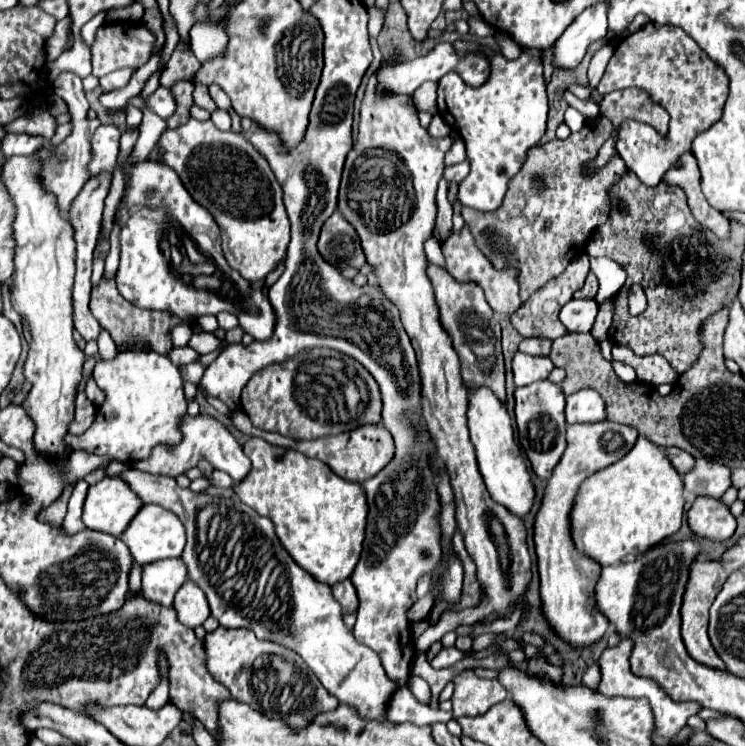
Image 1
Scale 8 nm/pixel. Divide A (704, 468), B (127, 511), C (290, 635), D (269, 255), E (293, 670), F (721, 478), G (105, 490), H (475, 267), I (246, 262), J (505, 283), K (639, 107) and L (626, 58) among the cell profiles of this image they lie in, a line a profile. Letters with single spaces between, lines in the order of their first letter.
A F
B G
C
D I
E
H J
K
L

